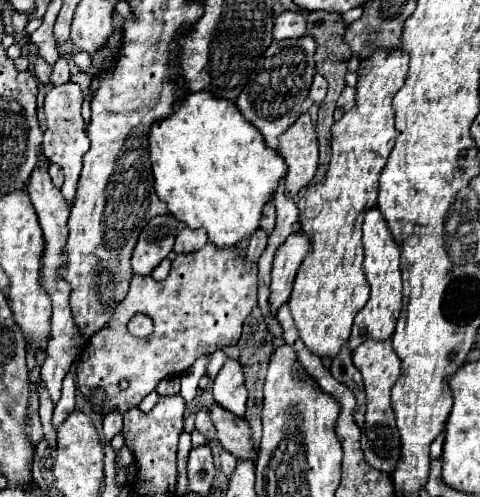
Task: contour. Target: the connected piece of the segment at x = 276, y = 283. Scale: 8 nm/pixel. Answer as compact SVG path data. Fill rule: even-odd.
M297 230L287 236L287 240L277 248L273 270L271 270L271 312L275 314L281 304L289 300L293 278L303 262L303 258L309 254L311 238L309 234Z

